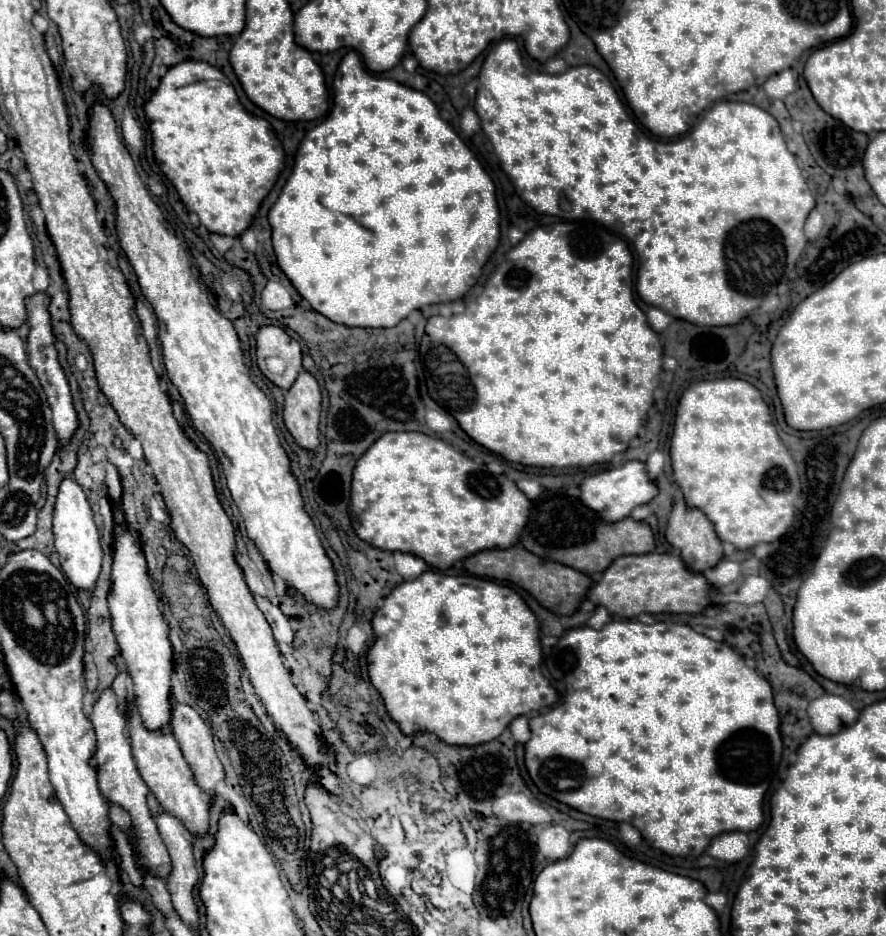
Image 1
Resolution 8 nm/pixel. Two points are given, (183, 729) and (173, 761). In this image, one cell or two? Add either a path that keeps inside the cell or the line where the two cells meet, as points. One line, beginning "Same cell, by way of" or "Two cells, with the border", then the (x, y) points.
Two cells, with the border (170, 730), (178, 741), (186, 762), (188, 762), (192, 769), (196, 784), (211, 799)

